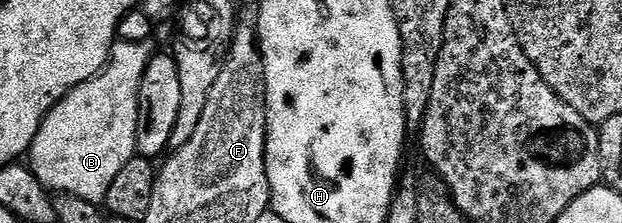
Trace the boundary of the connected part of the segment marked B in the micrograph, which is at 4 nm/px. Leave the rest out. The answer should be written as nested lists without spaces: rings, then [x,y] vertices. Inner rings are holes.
[[[115,41],[110,60],[97,78],[82,82],[64,96],[48,112],[46,119],[34,137],[28,151],[30,170],[40,180],[47,191],[59,194],[80,196],[80,200],[88,200],[99,204],[105,203],[108,188],[112,188],[112,180],[120,173],[120,168],[128,164],[128,160],[136,157],[136,124],[138,123],[138,97],[140,84],[144,80],[144,68],[152,57],[151,43]]]

